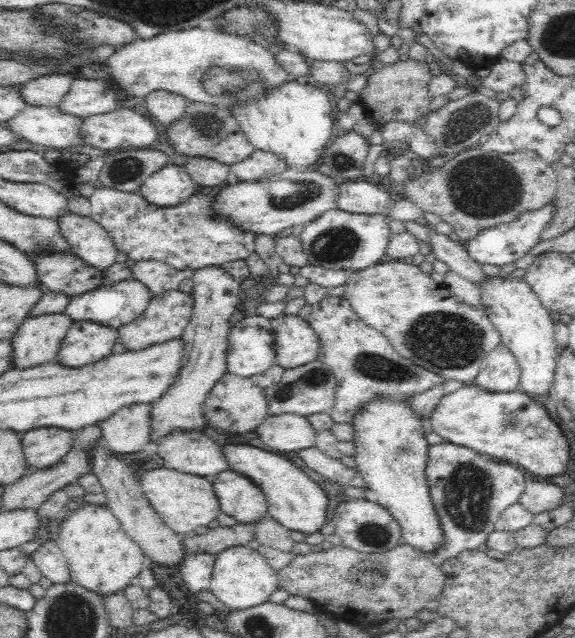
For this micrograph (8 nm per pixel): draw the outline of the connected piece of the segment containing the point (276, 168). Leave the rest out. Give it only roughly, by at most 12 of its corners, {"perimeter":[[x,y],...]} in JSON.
{"perimeter":[[255,149],[229,166],[240,182],[282,173],[286,160]]}

